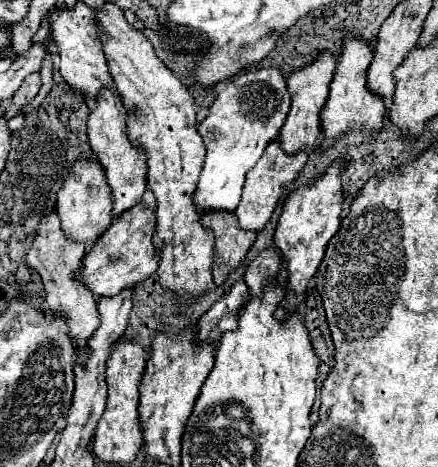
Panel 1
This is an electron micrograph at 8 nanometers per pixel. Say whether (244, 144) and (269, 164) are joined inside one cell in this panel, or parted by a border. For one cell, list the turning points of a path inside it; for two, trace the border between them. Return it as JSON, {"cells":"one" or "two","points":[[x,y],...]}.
{"cells":"two","points":[[234,213],[240,204],[248,171],[251,171],[258,164],[268,145],[273,140],[277,140]]}

